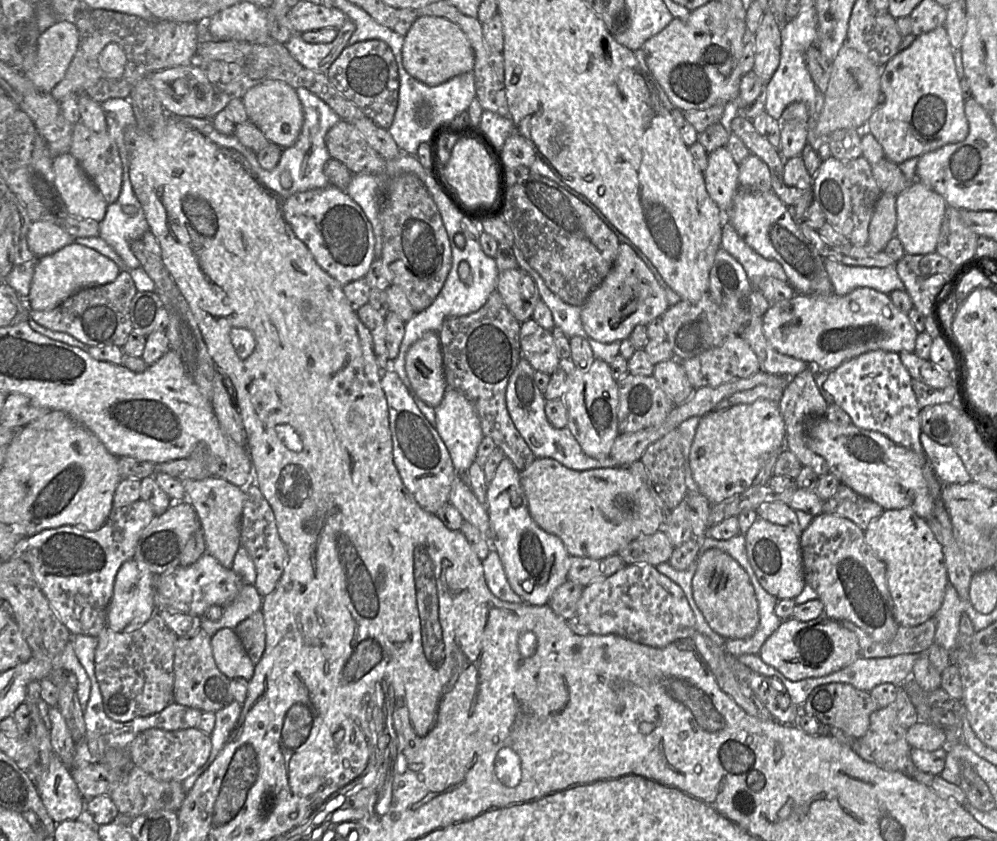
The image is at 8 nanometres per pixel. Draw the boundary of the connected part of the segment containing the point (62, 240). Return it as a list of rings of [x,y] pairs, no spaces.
[[[44,221],[32,222],[27,235],[29,249],[37,259],[57,252],[74,240],[61,226]]]

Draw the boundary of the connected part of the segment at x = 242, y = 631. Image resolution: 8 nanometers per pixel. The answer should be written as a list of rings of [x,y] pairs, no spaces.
[[[261,610],[254,612],[234,629],[252,663],[256,665],[265,650],[266,631]]]

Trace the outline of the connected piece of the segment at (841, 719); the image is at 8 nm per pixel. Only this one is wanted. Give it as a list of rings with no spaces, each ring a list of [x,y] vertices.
[[[829,683],[816,687],[803,704],[807,715],[817,718],[825,727],[841,730],[849,739],[862,737],[870,726],[871,714],[880,709],[868,691],[847,683]]]

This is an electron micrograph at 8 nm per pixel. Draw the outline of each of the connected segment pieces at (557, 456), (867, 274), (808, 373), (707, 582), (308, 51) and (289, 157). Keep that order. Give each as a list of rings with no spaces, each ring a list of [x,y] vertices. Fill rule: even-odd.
[[[521,357],[506,387],[506,406],[509,415],[530,450],[536,458],[552,458],[563,466],[576,471],[619,466],[611,457],[593,458],[586,455],[571,431],[564,427],[555,428],[545,414],[546,400],[538,389],[535,380],[536,370],[527,359]]]
[[[824,258],[824,264],[834,294],[843,296],[857,288],[872,288],[889,295],[895,290],[905,290],[896,268],[849,266],[830,258]]]
[[[809,366],[798,375],[789,378],[783,395],[779,400],[779,408],[786,428],[786,449],[789,449],[799,460],[802,466],[810,467],[819,477],[829,473],[826,460],[813,452],[807,445],[807,427],[810,420],[825,417],[829,404],[820,394],[814,380],[813,369]]]
[[[711,548],[700,555],[692,578],[692,595],[708,625],[720,636],[746,639],[755,633],[759,611],[754,588],[746,572],[727,553]]]
[[[348,19],[338,29],[336,38],[330,43],[308,43],[303,40],[301,34],[294,32],[284,45],[291,56],[303,67],[315,72],[327,73],[332,63],[349,45],[349,39],[355,29],[354,22]]]
[[[297,88],[296,91],[303,108],[303,126],[295,144],[283,149],[279,163],[272,170],[262,168],[258,163],[257,153],[243,146],[234,134],[225,135],[217,131],[211,119],[183,116],[180,117],[180,120],[191,128],[199,131],[216,144],[240,152],[248,161],[250,168],[256,175],[257,179],[265,187],[274,193],[279,194],[279,196],[285,200],[295,193],[312,189],[323,189],[329,185],[329,181],[324,173],[324,168],[328,160],[331,159],[331,156],[325,143],[325,137],[327,132],[341,120],[340,117],[322,99],[306,88]],[[283,171],[289,171],[292,177],[293,183],[288,189],[281,185],[281,174]]]

